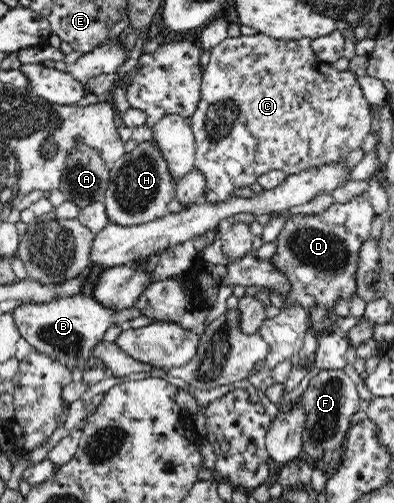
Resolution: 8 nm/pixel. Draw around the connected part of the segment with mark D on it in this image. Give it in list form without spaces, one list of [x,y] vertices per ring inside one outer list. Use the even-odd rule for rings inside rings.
[[[368,193],[356,195],[351,201],[338,205],[320,214],[294,214],[280,232],[275,244],[276,253],[271,257],[273,264],[291,279],[292,291],[287,303],[296,303],[303,309],[314,305],[333,307],[338,297],[350,300],[357,291],[356,270],[360,245],[370,236],[370,223],[374,217]]]

